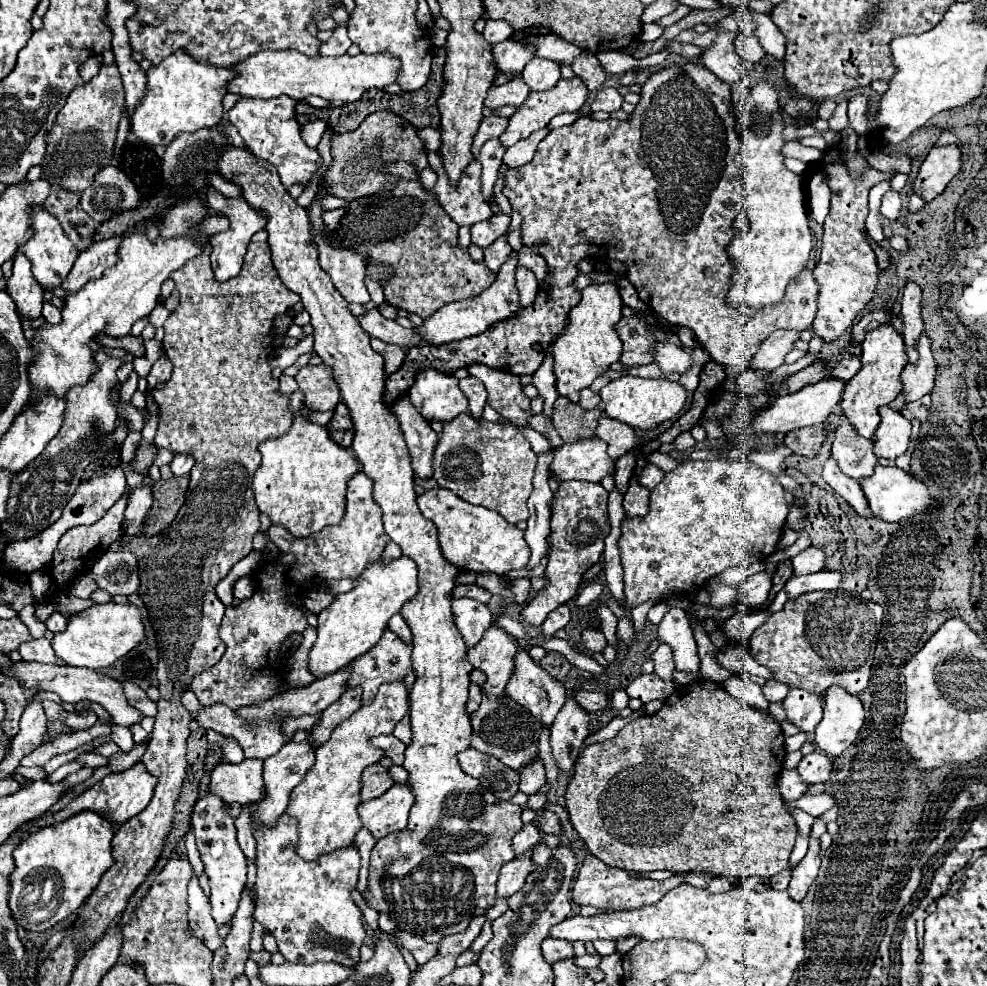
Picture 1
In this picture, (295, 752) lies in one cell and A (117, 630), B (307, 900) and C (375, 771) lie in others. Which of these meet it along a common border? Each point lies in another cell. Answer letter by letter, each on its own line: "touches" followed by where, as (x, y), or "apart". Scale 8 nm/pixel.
A: apart
B: touches (266, 824)
C: apart

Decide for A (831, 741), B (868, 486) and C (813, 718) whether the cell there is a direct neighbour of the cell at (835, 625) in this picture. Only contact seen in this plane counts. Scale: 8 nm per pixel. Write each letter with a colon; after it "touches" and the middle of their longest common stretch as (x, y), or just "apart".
A: touches (841, 688)
B: apart
C: touches (807, 690)

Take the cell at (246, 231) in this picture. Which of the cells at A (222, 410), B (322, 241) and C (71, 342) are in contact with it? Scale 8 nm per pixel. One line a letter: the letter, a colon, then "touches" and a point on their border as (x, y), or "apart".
A: touches (242, 260)
B: apart
C: touches (221, 216)

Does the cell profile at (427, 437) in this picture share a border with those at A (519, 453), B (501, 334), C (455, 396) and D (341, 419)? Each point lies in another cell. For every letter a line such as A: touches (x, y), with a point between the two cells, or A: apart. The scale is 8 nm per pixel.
A: touches (432, 456)
B: touches (398, 398)
C: touches (416, 408)
D: apart

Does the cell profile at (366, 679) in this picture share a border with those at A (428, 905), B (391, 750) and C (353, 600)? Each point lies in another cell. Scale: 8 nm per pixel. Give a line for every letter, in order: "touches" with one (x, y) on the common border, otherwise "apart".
A: touches (410, 656)
B: apart
C: touches (370, 648)

